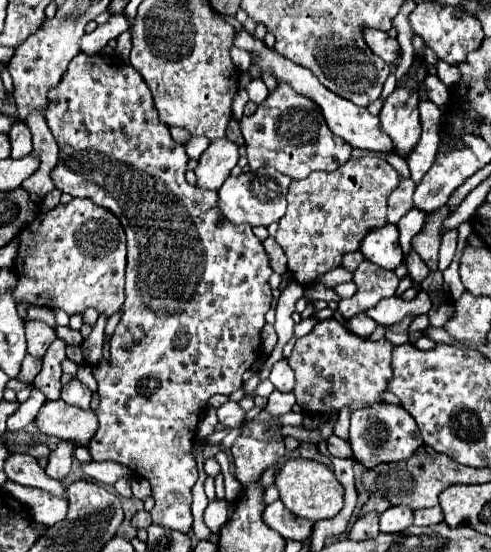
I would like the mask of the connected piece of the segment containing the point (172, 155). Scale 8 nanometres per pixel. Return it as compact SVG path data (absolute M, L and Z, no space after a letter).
M80 52L78 56L72 58L68 64L68 70L64 72L62 80L56 84L56 88L48 90L48 106L46 106L46 122L48 128L60 148L60 158L56 168L52 170L52 182L54 188L60 190L62 194L78 196L78 198L90 198L94 204L108 208L122 224L126 232L126 244L128 244L128 266L126 266L126 300L122 306L122 316L114 332L114 340L110 342L110 360L102 360L98 368L94 368L94 378L98 382L98 394L100 394L100 406L98 406L98 430L96 436L92 438L92 444L88 446L90 454L94 460L112 460L122 466L128 466L134 476L146 478L152 486L152 498L156 500L154 508L150 510L152 522L160 524L164 528L172 528L178 532L188 534L192 528L192 488L198 480L198 466L192 456L192 446L194 446L194 428L198 424L198 418L202 410L206 408L208 400L214 394L224 394L230 396L242 386L242 374L254 366L254 362L260 356L260 332L262 326L266 324L264 314L270 310L272 302L272 292L268 286L268 278L272 274L272 268L268 264L266 250L262 242L254 236L250 224L232 224L224 218L222 210L218 208L218 194L212 190L204 190L198 186L190 186L186 182L186 164L188 164L188 154L186 148L178 142L172 140L170 130L166 124L158 120L158 110L154 108L152 94L142 80L140 72L132 68L126 60L122 60L116 54L84 54Z

